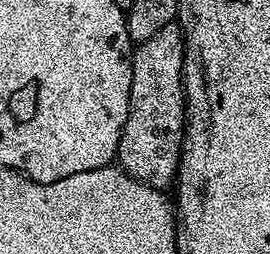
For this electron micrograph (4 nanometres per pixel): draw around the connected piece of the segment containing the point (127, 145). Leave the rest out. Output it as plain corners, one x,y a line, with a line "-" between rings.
178,23
161,26
153,38
134,49
131,57
131,89
129,90
129,114
121,134
117,153
118,167
128,172
135,180
150,188
167,190
174,185
179,175
179,155
183,153
185,131
185,97
183,94
183,33

